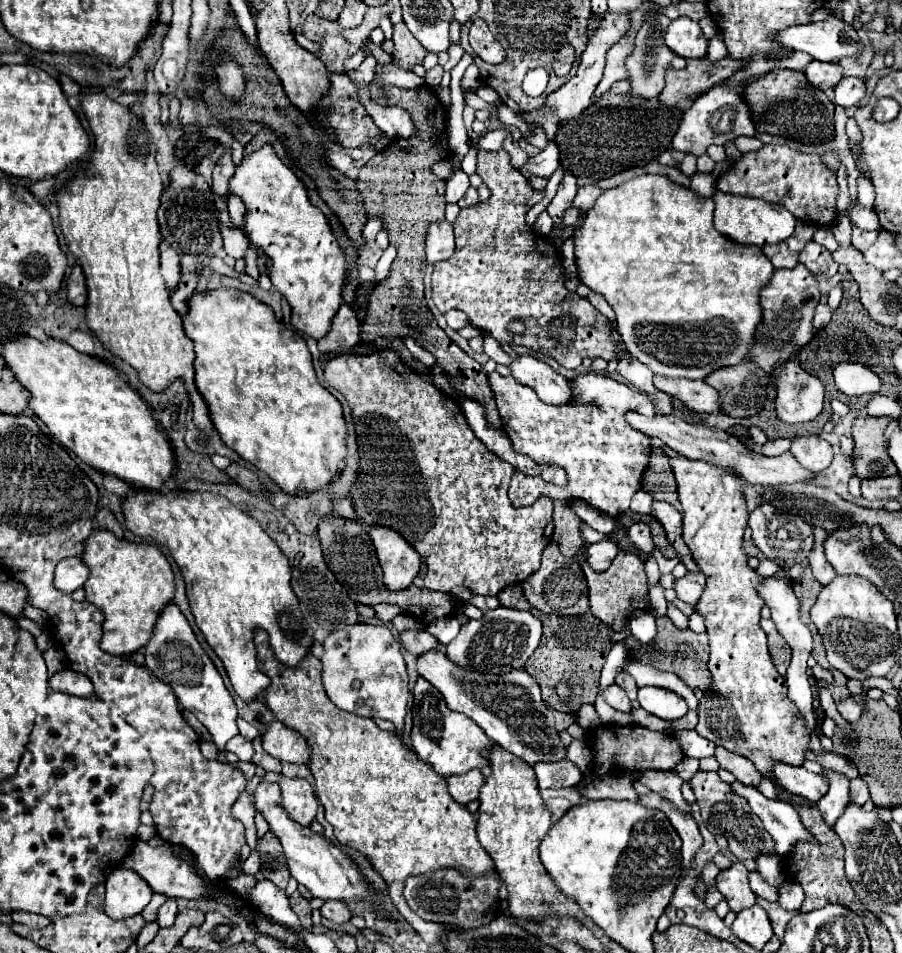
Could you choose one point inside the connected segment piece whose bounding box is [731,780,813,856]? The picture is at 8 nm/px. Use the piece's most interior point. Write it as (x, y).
(780, 819)

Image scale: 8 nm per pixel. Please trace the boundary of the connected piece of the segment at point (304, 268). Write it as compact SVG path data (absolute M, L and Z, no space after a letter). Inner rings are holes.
M269 144L243 156L229 180L229 194L239 196L245 204L243 232L273 262L269 278L293 308L291 324L315 340L321 338L329 330L337 306L343 304L341 292L347 272L345 254L325 214L311 204L303 182L281 162Z

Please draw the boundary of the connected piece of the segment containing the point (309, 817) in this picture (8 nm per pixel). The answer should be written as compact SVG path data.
M279 776L283 808L291 820L299 822L301 826L309 826L317 812L317 798L313 794L311 784L305 778L287 778Z

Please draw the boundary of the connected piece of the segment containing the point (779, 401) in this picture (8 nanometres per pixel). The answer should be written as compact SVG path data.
M795 348L787 360L779 362L771 378L775 380L775 412L783 422L809 422L823 408L823 384L807 374L799 362L801 348Z

